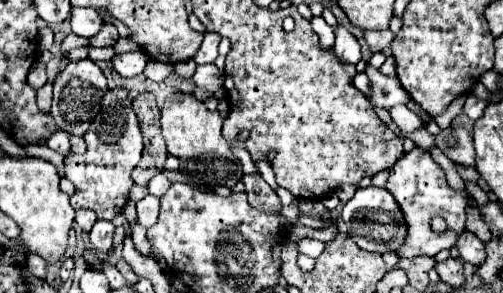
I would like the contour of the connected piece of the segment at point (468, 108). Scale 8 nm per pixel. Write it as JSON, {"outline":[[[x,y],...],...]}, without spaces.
{"outline":[[[471,94],[471,96],[467,98],[465,106],[463,106],[463,112],[465,112],[471,120],[477,120],[477,118],[483,114],[485,106],[487,106],[487,102],[483,102],[483,100],[479,100],[479,98],[475,98],[475,96]]]}

